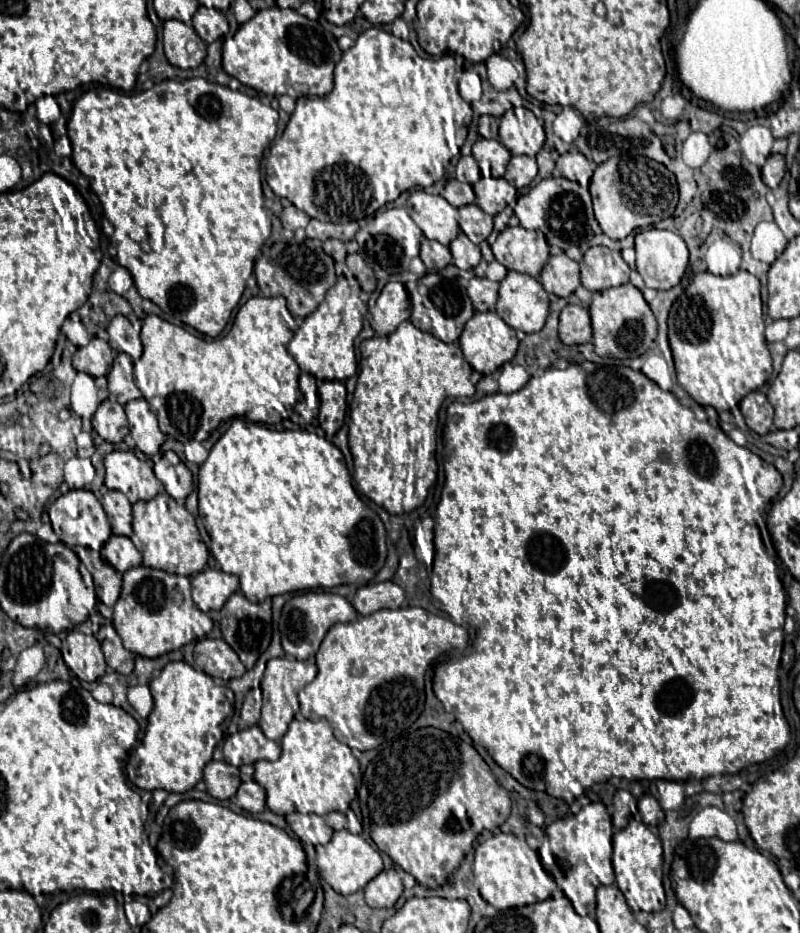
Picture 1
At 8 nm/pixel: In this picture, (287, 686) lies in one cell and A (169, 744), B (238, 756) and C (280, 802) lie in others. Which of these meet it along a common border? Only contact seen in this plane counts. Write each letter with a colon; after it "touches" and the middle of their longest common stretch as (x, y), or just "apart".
A: apart
B: touches (266, 736)
C: touches (287, 728)

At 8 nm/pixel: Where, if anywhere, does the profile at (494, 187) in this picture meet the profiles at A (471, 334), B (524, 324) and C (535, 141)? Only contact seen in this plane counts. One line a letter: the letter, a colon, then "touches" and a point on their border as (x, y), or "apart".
A: apart
B: apart
C: apart

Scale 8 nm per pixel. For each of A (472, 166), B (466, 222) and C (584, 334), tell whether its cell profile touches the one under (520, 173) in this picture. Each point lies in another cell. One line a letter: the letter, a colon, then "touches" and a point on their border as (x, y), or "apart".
A: apart
B: apart
C: apart

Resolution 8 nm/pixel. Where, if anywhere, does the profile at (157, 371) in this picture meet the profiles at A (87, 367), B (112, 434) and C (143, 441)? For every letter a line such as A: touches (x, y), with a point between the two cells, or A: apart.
A: apart
B: apart
C: touches (156, 416)

